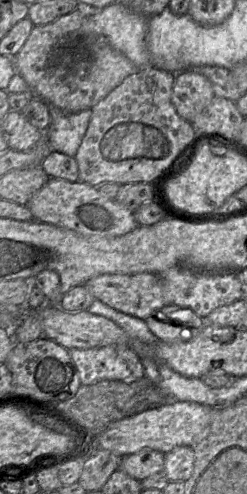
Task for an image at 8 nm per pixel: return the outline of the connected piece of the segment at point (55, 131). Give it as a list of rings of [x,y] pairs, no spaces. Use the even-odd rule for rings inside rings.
[[[49,105],[50,126],[44,132],[50,151],[75,157],[86,134],[91,110],[66,113]]]

